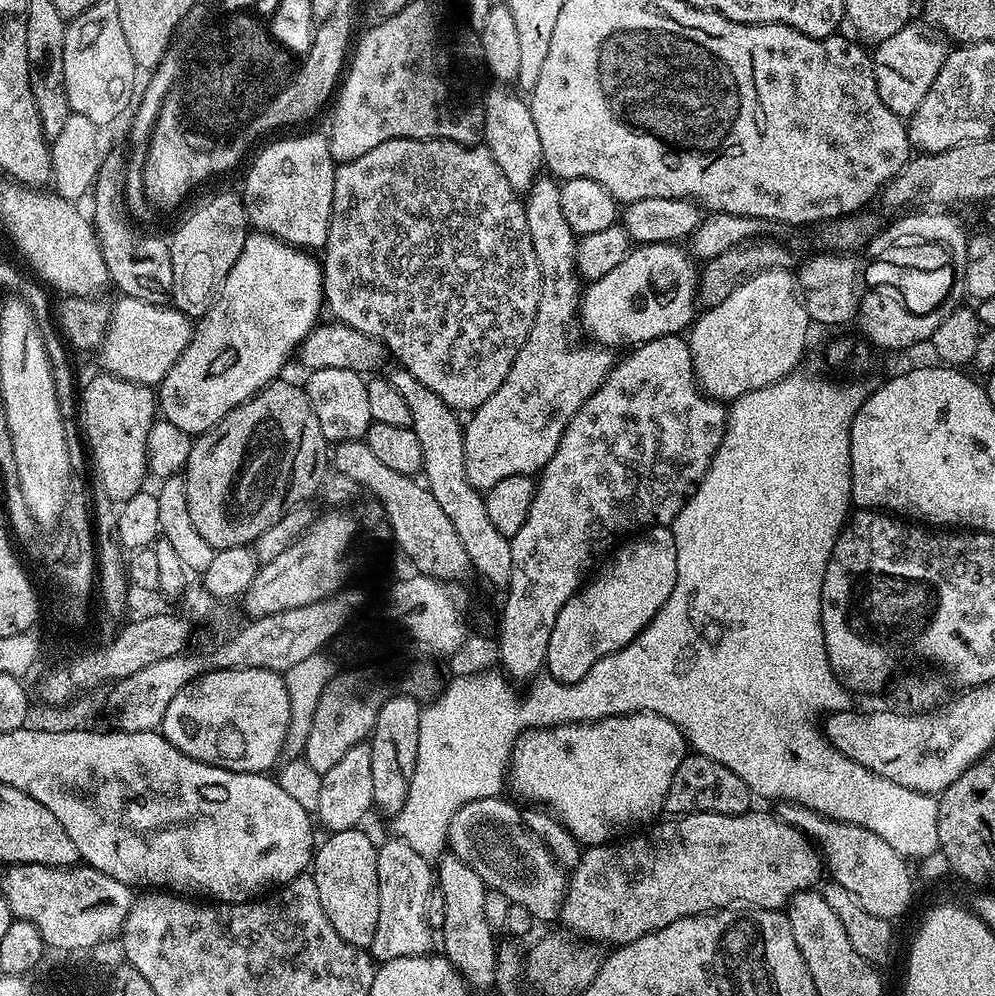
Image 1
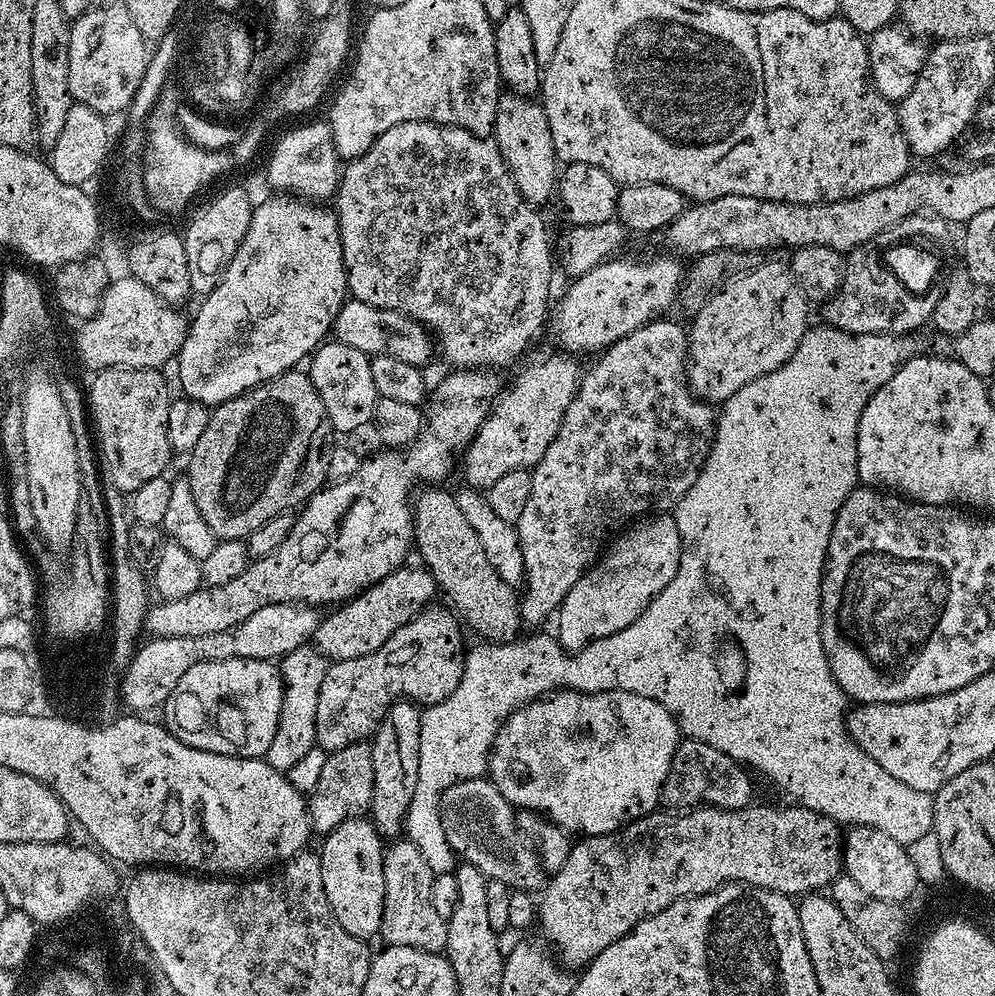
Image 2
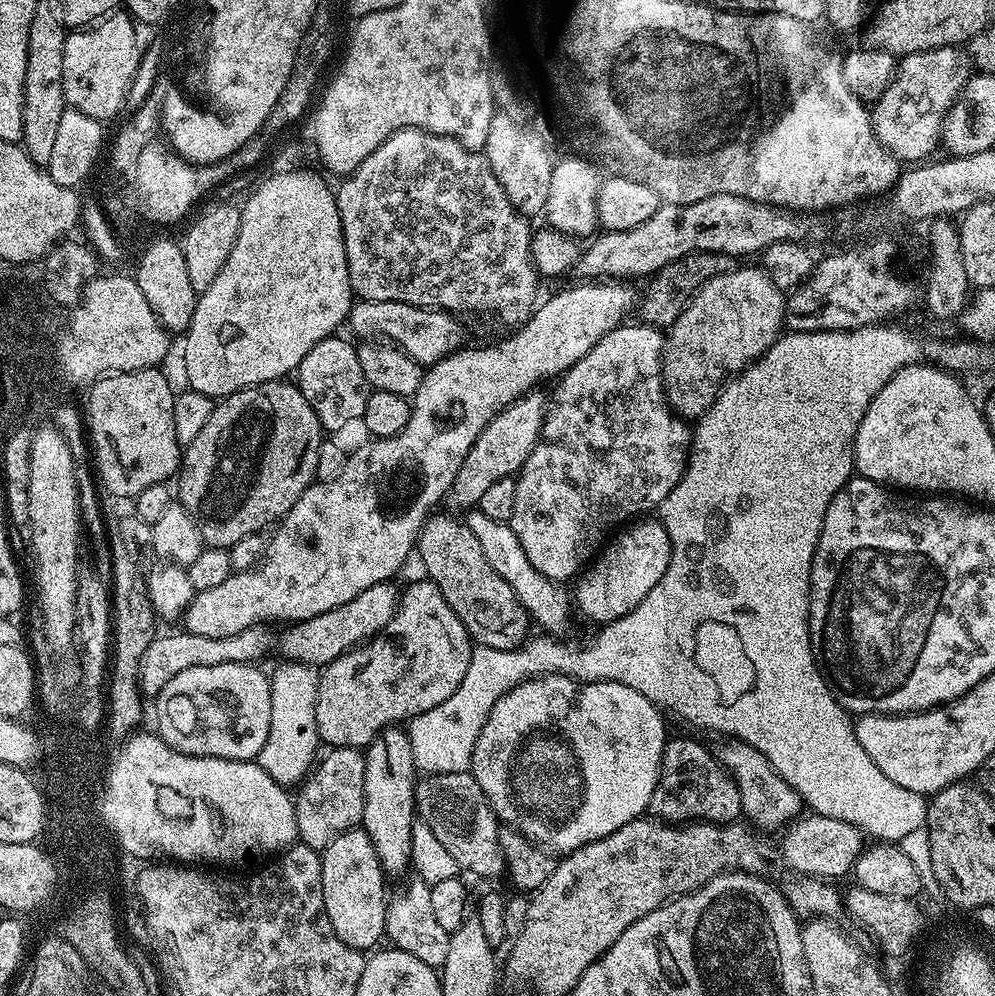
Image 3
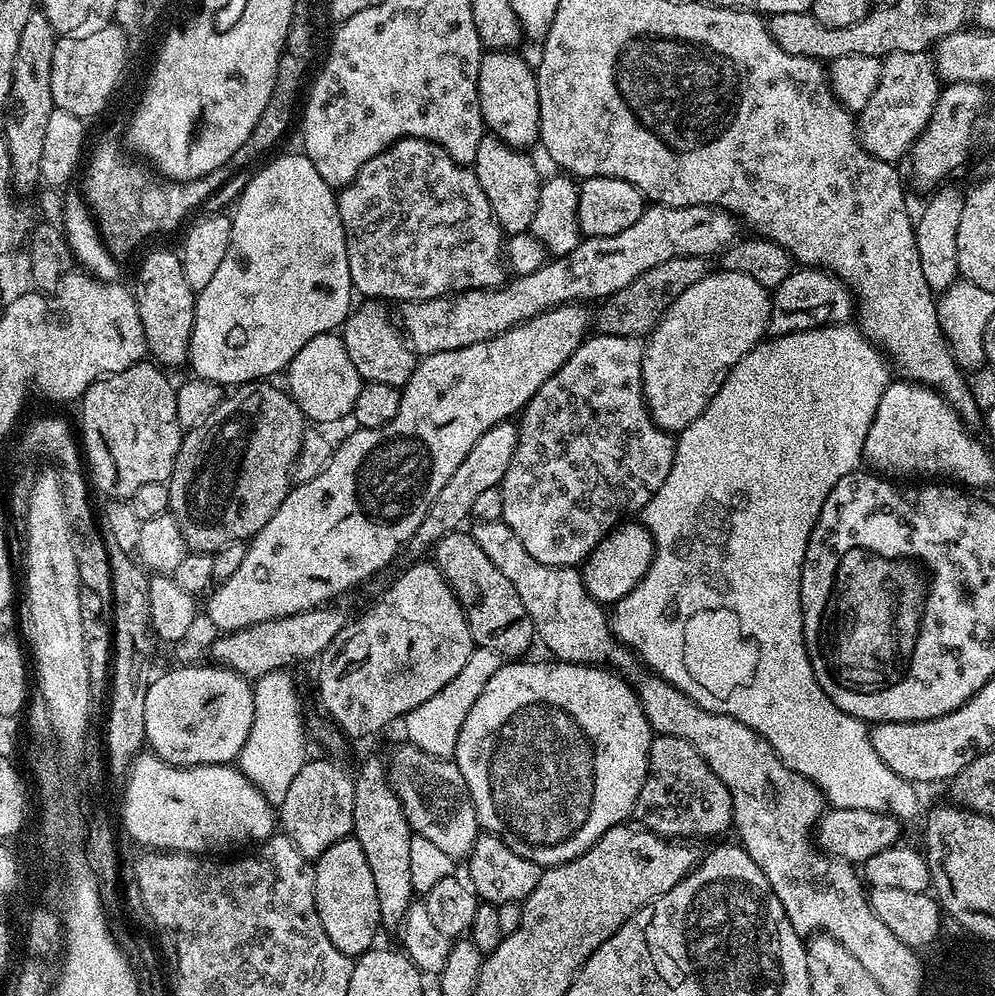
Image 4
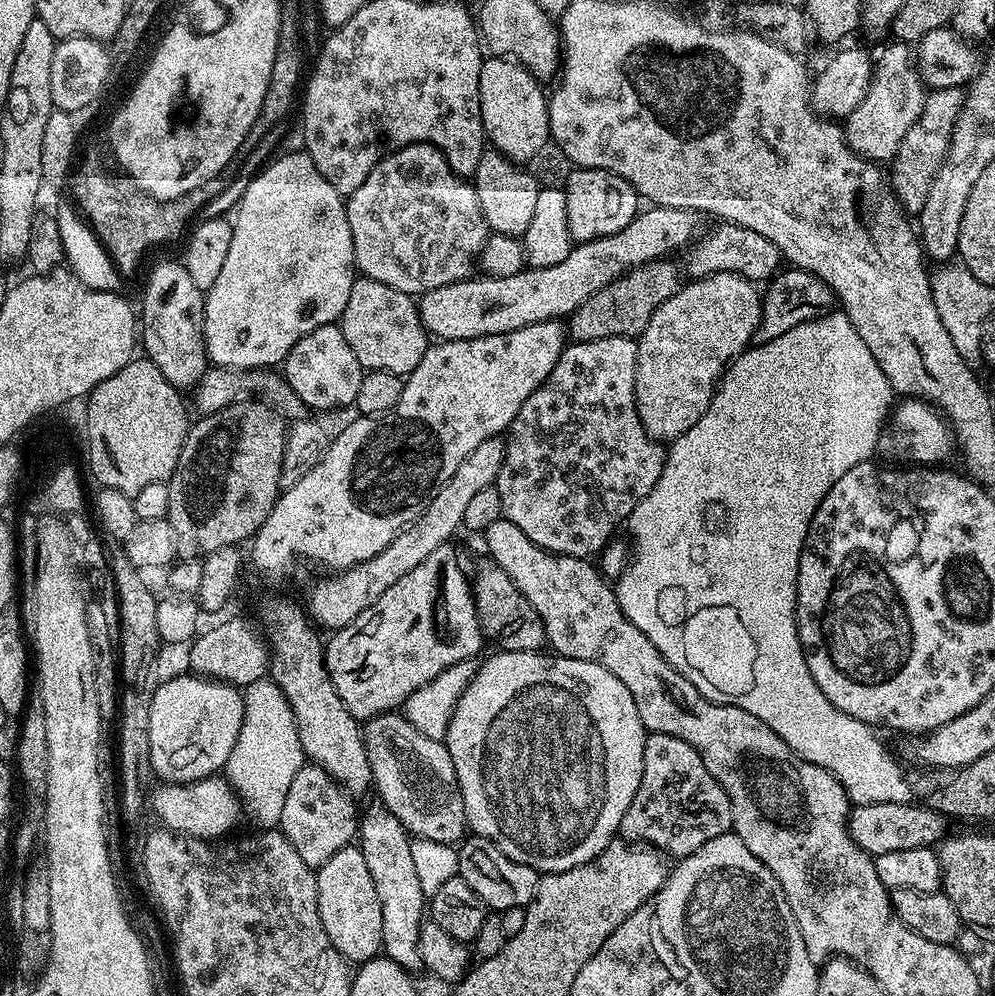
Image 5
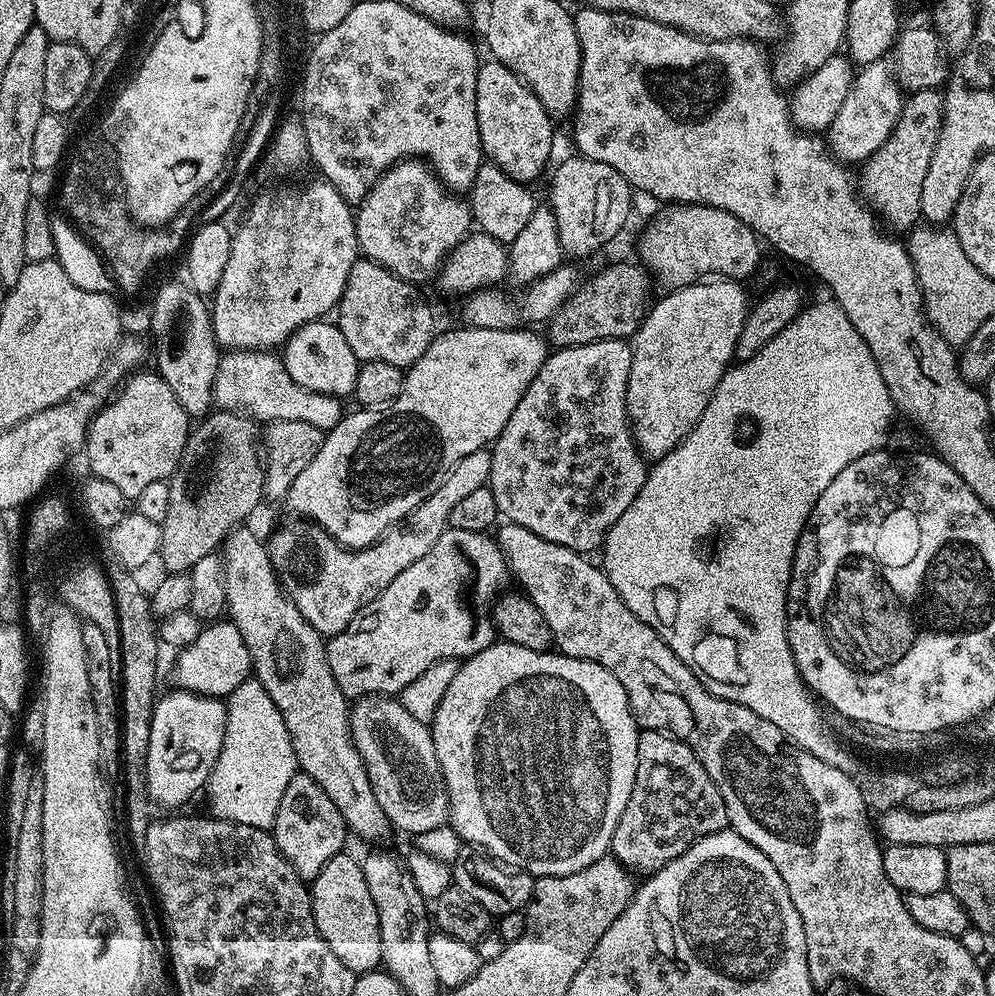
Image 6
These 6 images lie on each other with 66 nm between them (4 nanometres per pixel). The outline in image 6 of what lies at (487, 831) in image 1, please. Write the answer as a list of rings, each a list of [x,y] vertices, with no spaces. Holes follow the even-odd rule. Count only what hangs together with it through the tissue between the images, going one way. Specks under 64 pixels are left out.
[[[361,696],[351,705],[348,713],[348,721],[350,722],[350,730],[352,731],[352,741],[358,750],[358,754],[362,754],[362,762],[366,766],[366,774],[370,774],[370,786],[374,786],[374,798],[378,798],[378,806],[382,806],[382,810],[386,810],[386,818],[392,824],[393,829],[410,834],[426,832],[434,830],[435,827],[447,825],[450,820],[448,810],[448,791],[446,790],[446,782],[442,774],[442,766],[438,762],[438,754],[434,754],[434,738],[432,737],[432,729],[427,723],[418,718],[414,718],[414,714],[410,714],[410,710],[406,710],[406,706],[402,706],[399,699],[391,696]]]

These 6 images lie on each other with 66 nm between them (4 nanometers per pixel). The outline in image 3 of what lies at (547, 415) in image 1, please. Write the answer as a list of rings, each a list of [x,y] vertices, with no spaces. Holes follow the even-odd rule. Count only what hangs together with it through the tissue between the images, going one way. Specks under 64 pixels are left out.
[[[540,390],[527,392],[519,396],[508,408],[503,408],[478,434],[474,446],[470,446],[470,454],[466,454],[466,462],[462,462],[462,470],[458,470],[458,478],[454,478],[452,488],[446,497],[447,503],[452,503],[456,508],[472,510],[479,505],[482,494],[507,476],[515,477],[520,467],[530,456],[530,450],[540,440],[540,431],[544,425],[546,411],[546,396]]]

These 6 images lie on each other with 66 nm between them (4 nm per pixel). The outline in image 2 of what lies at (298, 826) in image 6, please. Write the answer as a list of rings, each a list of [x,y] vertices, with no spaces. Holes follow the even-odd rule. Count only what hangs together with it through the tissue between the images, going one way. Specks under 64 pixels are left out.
[[[357,742],[342,750],[331,753],[316,776],[316,789],[307,793],[308,823],[313,833],[327,834],[342,822],[359,817],[360,812],[369,807],[374,790],[374,762],[372,745],[368,742]]]

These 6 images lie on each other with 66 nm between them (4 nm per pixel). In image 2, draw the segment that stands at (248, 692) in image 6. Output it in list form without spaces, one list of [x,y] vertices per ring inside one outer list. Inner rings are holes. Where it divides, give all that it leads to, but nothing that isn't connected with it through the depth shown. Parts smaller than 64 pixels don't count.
[[[305,646],[286,654],[278,664],[280,678],[284,681],[284,697],[278,718],[278,730],[274,730],[274,742],[266,757],[268,765],[288,774],[295,764],[300,764],[308,756],[316,743],[316,715],[318,714],[318,690],[322,690],[322,678],[326,678],[329,661],[316,651]]]

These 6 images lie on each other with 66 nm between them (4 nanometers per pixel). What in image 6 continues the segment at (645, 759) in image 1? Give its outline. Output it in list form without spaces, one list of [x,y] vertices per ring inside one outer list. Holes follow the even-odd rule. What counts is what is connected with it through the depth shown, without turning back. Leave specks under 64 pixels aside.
[[[493,642],[489,648],[467,657],[457,667],[446,694],[442,694],[438,710],[432,716],[430,727],[434,738],[434,754],[438,754],[448,791],[450,825],[465,845],[475,846],[493,860],[513,870],[528,872],[533,878],[574,874],[574,870],[590,866],[590,862],[602,858],[611,849],[614,826],[618,826],[618,818],[622,818],[622,810],[626,810],[626,802],[630,802],[630,790],[634,790],[641,729],[632,715],[622,682],[618,682],[610,670],[598,666],[598,662],[593,660],[562,656],[556,650],[539,652],[526,650],[526,646]]]

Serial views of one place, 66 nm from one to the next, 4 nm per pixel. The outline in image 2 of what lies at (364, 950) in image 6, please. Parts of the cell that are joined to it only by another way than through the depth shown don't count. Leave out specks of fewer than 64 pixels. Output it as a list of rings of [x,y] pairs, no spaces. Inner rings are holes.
[[[368,818],[342,822],[323,840],[318,855],[322,866],[322,886],[326,886],[326,902],[346,934],[365,942],[371,941],[371,936],[379,933],[382,922],[385,841]]]

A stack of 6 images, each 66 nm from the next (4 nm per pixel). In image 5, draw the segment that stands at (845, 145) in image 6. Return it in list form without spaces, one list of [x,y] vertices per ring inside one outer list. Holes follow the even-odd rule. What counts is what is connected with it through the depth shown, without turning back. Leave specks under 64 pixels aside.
[[[904,42],[891,43],[885,46],[884,53],[880,57],[878,55],[875,57],[872,69],[872,84],[866,90],[866,98],[847,116],[846,123],[843,125],[844,137],[848,140],[848,147],[853,148],[858,155],[877,162],[888,162],[895,156],[898,146],[902,146],[906,134],[922,114],[926,95],[926,85],[921,80],[920,73],[916,71],[914,56],[909,45]]]

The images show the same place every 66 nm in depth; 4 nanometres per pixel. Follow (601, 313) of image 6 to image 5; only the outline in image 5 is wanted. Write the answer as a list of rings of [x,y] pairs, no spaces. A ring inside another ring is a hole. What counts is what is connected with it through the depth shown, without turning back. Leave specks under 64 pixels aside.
[[[675,259],[651,260],[642,266],[632,268],[629,272],[625,272],[614,282],[602,286],[602,290],[598,290],[598,294],[586,298],[586,302],[582,302],[582,306],[578,306],[578,310],[574,310],[571,316],[567,317],[567,335],[577,344],[594,342],[598,338],[618,338],[619,336],[638,338],[646,330],[650,318],[654,318],[654,310],[658,310],[658,306],[662,306],[662,302],[674,298],[674,294],[682,286],[682,279],[680,280],[680,272],[682,276],[681,265],[677,261],[676,265],[672,260]]]

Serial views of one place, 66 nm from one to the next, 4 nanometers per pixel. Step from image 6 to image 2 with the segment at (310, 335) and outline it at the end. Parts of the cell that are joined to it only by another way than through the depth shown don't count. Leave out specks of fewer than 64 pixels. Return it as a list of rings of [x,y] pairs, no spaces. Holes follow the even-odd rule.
[[[325,342],[312,353],[307,364],[308,377],[312,379],[318,398],[322,398],[329,425],[335,431],[337,428],[340,432],[356,432],[363,424],[373,423],[378,397],[374,374],[370,374],[372,362],[365,352],[339,342]]]

